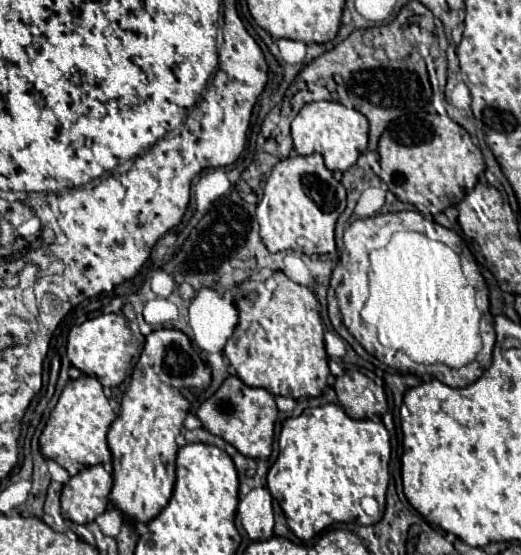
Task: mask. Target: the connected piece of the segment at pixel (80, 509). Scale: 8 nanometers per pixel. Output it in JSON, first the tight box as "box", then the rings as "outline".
{"box":[61,466,113,524],"outline":[[[91,466],[73,476],[61,492],[63,516],[77,522],[89,524],[109,506],[109,494],[113,488],[111,474],[103,466]]]}

